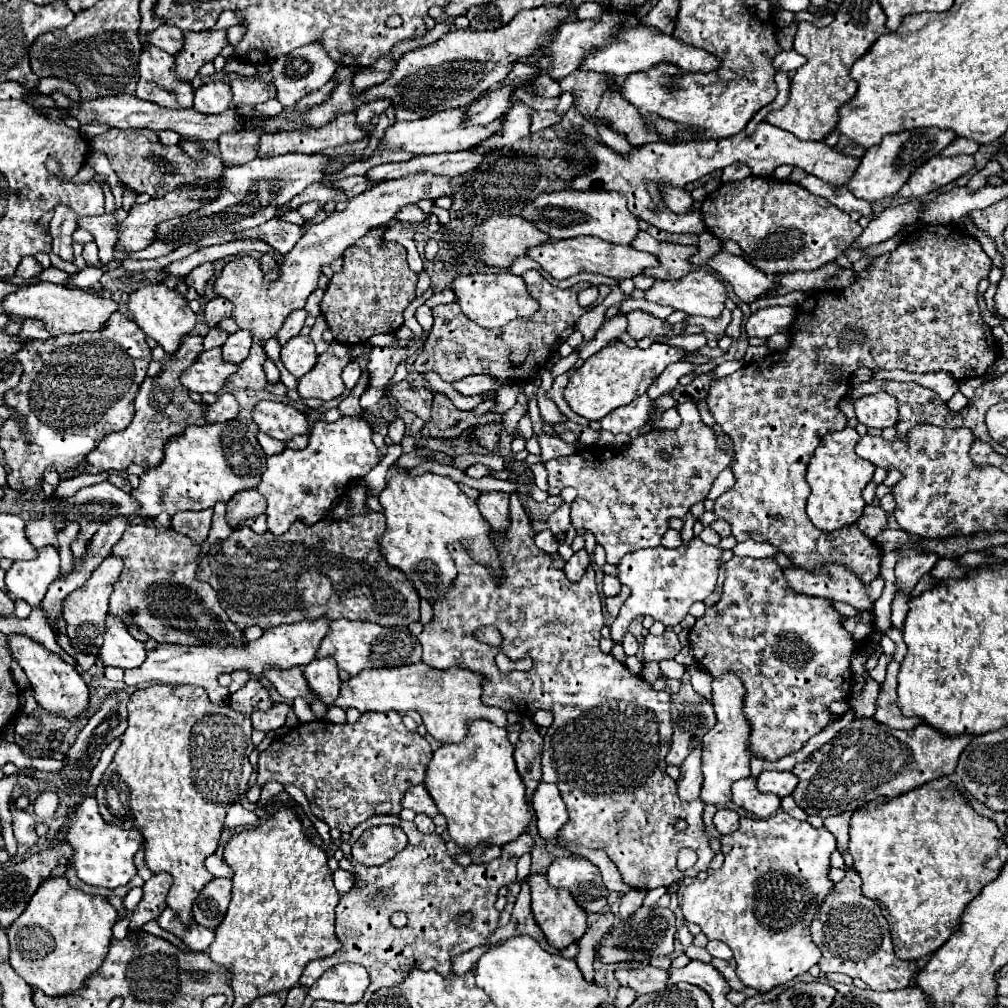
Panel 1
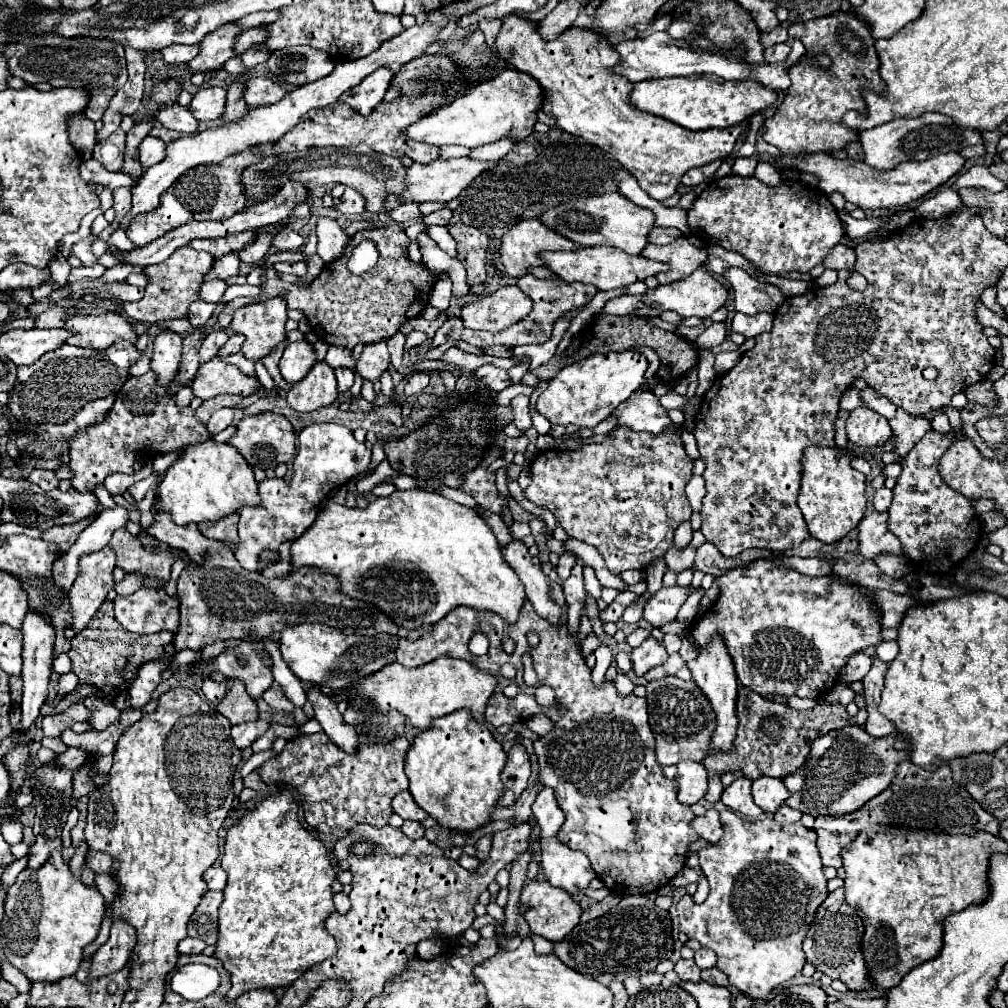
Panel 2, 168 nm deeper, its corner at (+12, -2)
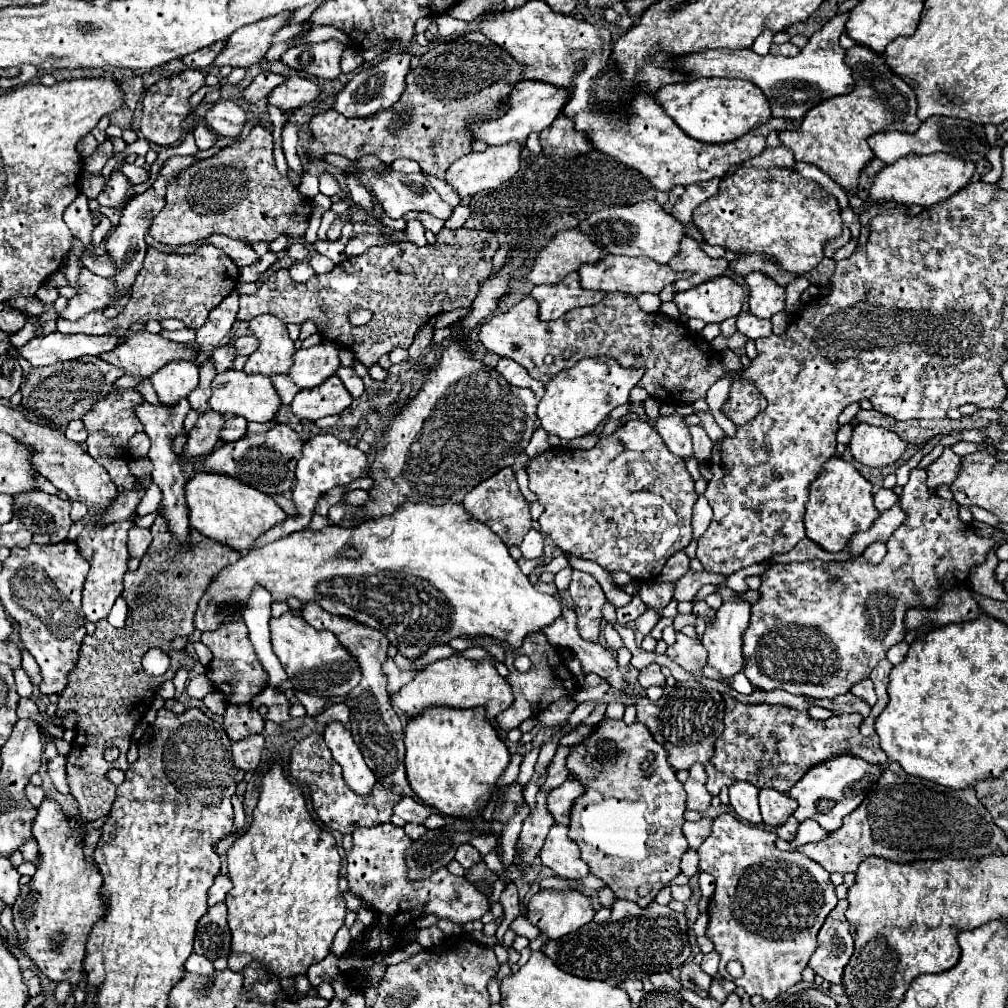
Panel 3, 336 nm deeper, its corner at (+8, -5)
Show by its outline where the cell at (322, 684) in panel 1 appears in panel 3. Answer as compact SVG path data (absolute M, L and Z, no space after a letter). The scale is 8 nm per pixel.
M331 721L325 727L325 743L333 753L333 759L343 767L345 783L359 795L371 793L375 785L375 775L367 767L363 753L359 751L357 743L353 741L351 731L341 721Z

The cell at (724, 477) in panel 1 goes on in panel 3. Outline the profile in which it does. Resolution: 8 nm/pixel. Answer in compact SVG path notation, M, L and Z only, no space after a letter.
M699 495L699 499L693 505L693 537L695 539L699 539L707 531L711 517L713 517L713 511L709 501L703 495Z

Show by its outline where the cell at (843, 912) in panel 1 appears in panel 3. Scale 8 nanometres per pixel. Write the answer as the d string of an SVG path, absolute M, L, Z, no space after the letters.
M839 899L817 935L819 947L809 961L809 967L817 975L835 985L843 985L843 971L853 955L853 933L849 929L851 923L845 917L845 909L847 899Z

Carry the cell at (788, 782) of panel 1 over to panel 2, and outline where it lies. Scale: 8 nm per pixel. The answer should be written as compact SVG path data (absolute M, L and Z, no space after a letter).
M757 778L753 782L753 800L755 804L769 814L775 814L779 806L789 798L789 790L779 778Z

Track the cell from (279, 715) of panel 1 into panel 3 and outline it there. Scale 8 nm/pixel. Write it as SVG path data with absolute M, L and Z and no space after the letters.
M249 735L245 739L239 739L233 743L233 759L235 765L243 771L255 769L261 761L261 751L263 751L263 735Z

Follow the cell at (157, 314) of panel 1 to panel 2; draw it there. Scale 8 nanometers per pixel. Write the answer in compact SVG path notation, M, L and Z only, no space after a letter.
M163 330L155 338L153 358L151 358L151 370L155 372L159 384L171 384L179 372L179 360L181 360L181 336Z

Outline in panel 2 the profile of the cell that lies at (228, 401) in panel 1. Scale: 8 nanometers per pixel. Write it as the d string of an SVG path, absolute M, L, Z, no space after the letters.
M221 408L221 410L217 410L213 416L211 416L211 420L209 420L209 424L207 424L207 430L211 432L211 434L217 434L217 432L221 432L221 430L225 430L227 426L231 426L233 424L233 408Z

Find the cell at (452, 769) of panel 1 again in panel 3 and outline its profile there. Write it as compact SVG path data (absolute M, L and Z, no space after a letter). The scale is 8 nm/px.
M433 707L419 715L419 719L411 719L405 733L405 769L407 779L413 793L425 803L431 805L439 815L451 815L455 819L471 817L481 813L495 793L497 779L505 773L509 765L509 751L505 743L499 739L495 727L485 719L483 707L479 709L447 709L447 707Z

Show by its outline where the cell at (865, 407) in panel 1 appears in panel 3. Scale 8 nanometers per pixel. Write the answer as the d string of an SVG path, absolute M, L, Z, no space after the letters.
M865 423L853 429L849 443L851 455L869 467L885 467L897 461L905 447L907 443L897 433Z

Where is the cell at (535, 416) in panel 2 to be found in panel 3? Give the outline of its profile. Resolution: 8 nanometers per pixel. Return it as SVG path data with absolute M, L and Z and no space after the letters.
M503 357L503 359L499 359L495 371L497 371L509 385L533 389L538 401L543 397L543 383L539 383L539 381L533 379L533 377L529 377L529 373L527 373L519 363L515 363L515 361Z

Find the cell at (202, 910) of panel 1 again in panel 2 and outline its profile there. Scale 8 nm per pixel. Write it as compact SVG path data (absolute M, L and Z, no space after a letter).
M205 892L201 904L189 920L189 936L201 938L205 944L217 944L217 910L223 902L223 892Z

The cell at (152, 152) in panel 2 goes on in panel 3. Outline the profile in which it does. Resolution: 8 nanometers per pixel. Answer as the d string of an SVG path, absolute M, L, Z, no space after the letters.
M125 163L123 165L123 173L125 173L125 177L131 181L131 183L145 183L145 181L149 181L149 171L147 169L139 169L139 167L135 167L135 165L129 165L129 163Z

